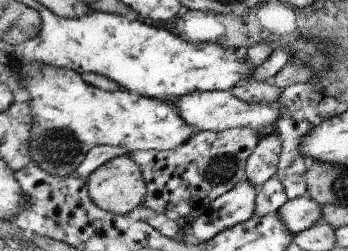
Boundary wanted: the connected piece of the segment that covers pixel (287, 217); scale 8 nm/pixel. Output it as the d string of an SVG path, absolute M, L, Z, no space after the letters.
M308 195L296 199L289 198L275 213L294 235L322 220L321 206Z

